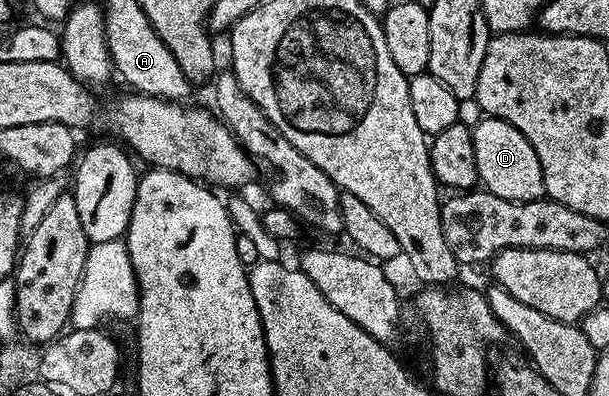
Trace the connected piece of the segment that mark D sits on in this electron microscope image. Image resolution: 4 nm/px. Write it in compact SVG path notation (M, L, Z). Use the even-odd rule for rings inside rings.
M487 115L481 116L471 130L476 175L483 188L511 201L538 201L545 196L542 163L538 163L538 155L522 131L502 119Z

